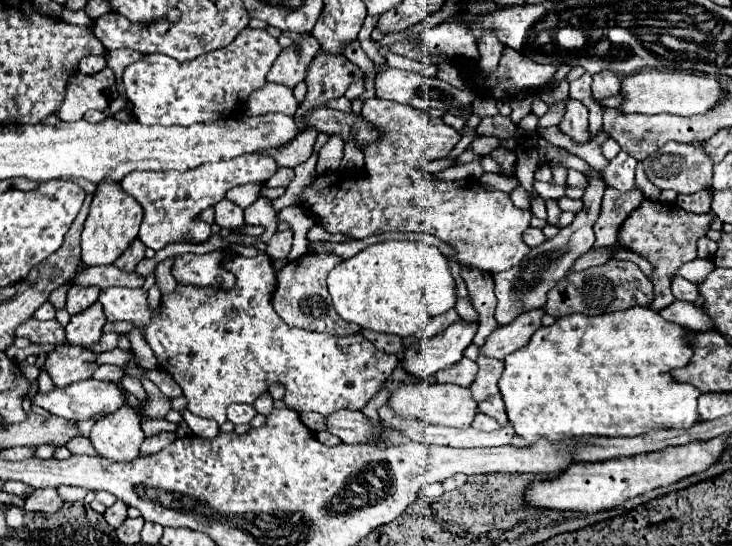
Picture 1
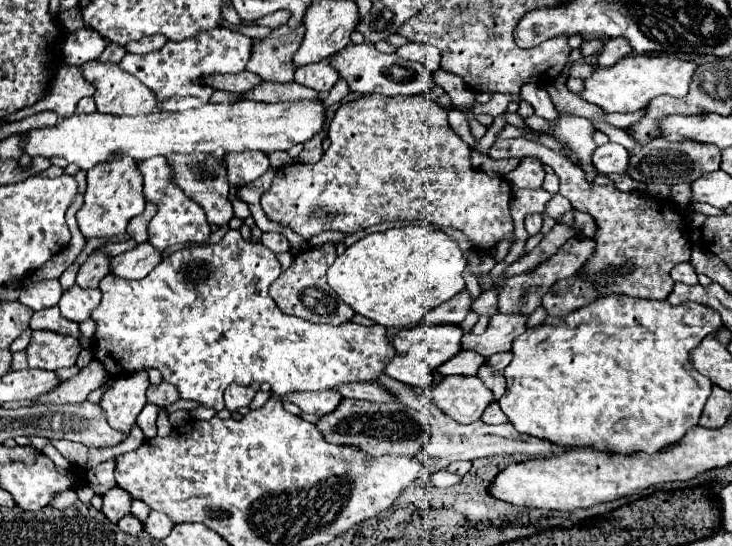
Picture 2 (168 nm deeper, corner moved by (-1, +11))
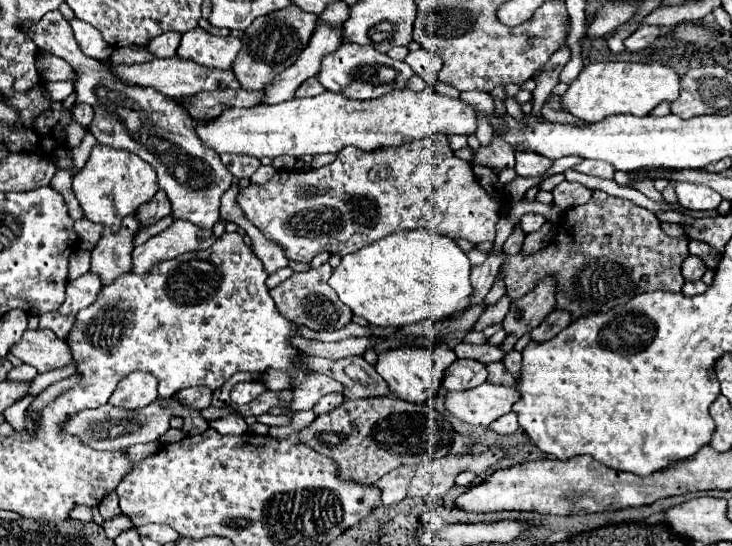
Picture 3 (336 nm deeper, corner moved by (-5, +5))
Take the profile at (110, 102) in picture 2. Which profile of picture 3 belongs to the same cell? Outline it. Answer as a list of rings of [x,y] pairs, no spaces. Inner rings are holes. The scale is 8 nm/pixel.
[[[59,10],[47,12],[39,22],[23,22],[21,28],[39,46],[39,50],[67,60],[77,70],[77,100],[91,104],[95,110],[89,130],[97,142],[135,152],[149,162],[157,172],[159,188],[165,190],[171,200],[173,218],[189,220],[203,228],[213,228],[213,224],[221,218],[219,200],[233,184],[233,176],[221,164],[219,154],[203,146],[193,128],[193,118],[183,110],[183,106],[157,90],[123,86],[123,82],[115,82],[115,78],[107,74],[107,64],[87,58],[79,50],[73,30]]]

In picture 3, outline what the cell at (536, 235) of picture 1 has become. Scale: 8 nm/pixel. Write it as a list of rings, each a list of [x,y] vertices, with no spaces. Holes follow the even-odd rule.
[[[525,214],[519,222],[519,226],[523,228],[523,232],[537,232],[541,226],[545,224],[545,218],[541,214]]]

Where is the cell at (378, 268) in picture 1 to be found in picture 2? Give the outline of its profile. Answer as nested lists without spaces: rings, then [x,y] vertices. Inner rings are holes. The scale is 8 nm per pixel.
[[[429,224],[373,232],[349,246],[329,268],[327,284],[357,314],[381,326],[411,328],[423,316],[465,288],[465,258],[457,242]]]

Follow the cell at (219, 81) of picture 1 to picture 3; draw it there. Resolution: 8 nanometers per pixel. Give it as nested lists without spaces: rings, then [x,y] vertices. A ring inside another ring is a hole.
[[[195,28],[183,34],[177,56],[197,62],[201,66],[229,70],[231,62],[235,60],[235,54],[239,52],[239,46],[241,46],[239,38],[233,38],[233,36],[219,38],[219,36],[207,34],[201,28]]]

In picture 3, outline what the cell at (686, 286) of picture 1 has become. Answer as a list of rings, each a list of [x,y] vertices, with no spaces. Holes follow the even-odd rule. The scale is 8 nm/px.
[[[687,256],[685,262],[681,264],[681,270],[683,270],[683,278],[685,280],[701,280],[703,272],[705,272],[705,262],[699,258],[699,256]]]

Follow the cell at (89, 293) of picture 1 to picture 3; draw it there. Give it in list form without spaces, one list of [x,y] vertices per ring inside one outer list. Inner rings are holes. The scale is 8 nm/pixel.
[[[135,214],[123,218],[121,228],[111,232],[111,228],[103,230],[101,240],[91,252],[91,272],[99,274],[101,282],[107,286],[121,276],[123,272],[131,272],[131,252],[133,252],[133,238],[139,232],[139,220]]]

